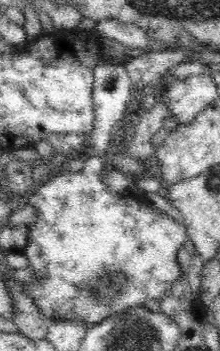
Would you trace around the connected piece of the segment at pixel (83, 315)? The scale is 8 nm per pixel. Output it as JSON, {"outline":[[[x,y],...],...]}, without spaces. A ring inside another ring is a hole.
{"outline":[[[99,64],[94,72],[93,90],[92,100],[95,109],[95,118],[93,120],[93,132],[88,135],[88,140],[91,143],[94,154],[85,161],[85,166],[82,171],[73,173],[65,169],[62,173],[60,172],[50,178],[46,183],[43,182],[41,186],[36,186],[31,192],[31,197],[27,202],[24,202],[31,204],[31,207],[35,207],[35,210],[37,210],[36,219],[30,224],[27,246],[23,252],[28,258],[29,268],[34,270],[34,281],[24,286],[25,294],[34,300],[35,306],[44,316],[45,322],[55,320],[55,318],[62,318],[62,320],[84,320],[84,324],[86,324],[88,328],[99,324],[99,322],[105,320],[107,316],[117,314],[117,312],[121,312],[121,310],[133,308],[133,306],[145,306],[147,300],[163,300],[163,296],[166,296],[167,292],[171,290],[171,286],[182,278],[183,272],[177,263],[177,250],[183,248],[185,242],[189,239],[186,226],[183,223],[179,223],[157,208],[152,208],[152,203],[146,198],[139,198],[137,192],[136,196],[134,196],[131,189],[123,190],[120,193],[113,193],[107,190],[107,184],[105,184],[106,172],[104,171],[104,162],[106,161],[105,150],[107,151],[108,147],[114,146],[109,136],[111,136],[115,125],[122,124],[129,118],[126,114],[125,106],[127,106],[127,102],[129,102],[131,98],[132,86],[125,66],[122,66],[122,64],[119,64],[119,66],[104,66],[104,64]]]}

